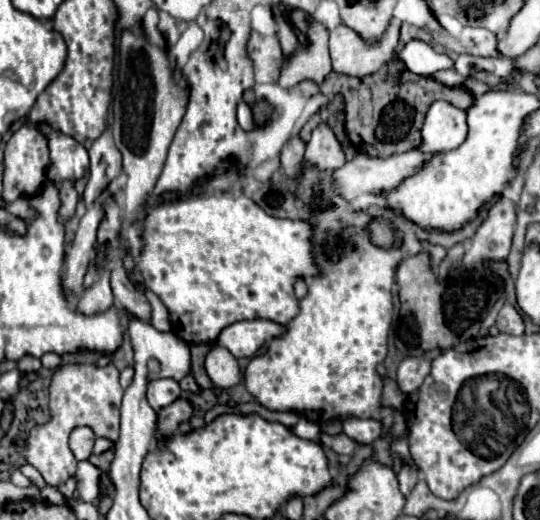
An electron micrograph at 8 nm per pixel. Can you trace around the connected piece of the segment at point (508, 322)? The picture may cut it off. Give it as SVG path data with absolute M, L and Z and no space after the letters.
M504 304L502 310L498 312L498 318L496 318L496 328L500 332L506 332L506 334L512 334L512 336L520 336L524 334L524 322L522 322L522 314L516 306L512 304Z

